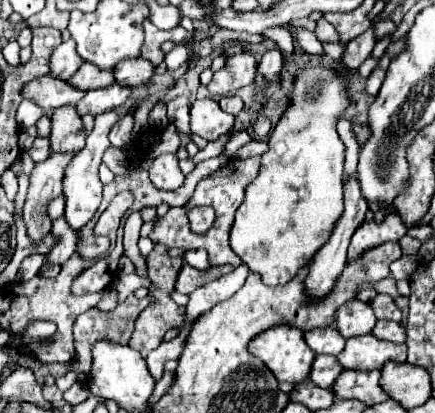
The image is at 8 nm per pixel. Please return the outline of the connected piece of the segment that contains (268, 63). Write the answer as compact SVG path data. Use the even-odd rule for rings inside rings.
M272 49L268 53L264 53L264 57L260 59L260 65L258 65L258 71L262 73L264 81L268 87L276 85L278 83L278 75L282 71L282 55L278 49Z

